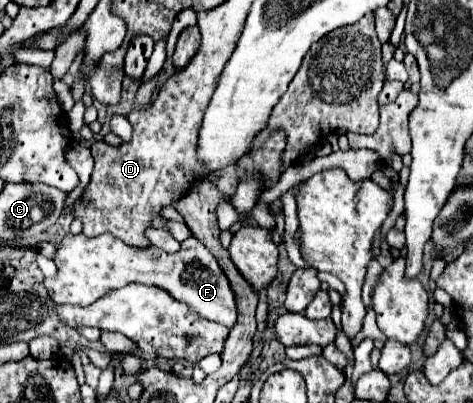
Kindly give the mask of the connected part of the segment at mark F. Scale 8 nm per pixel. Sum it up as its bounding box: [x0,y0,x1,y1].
[43,233,237,327]

